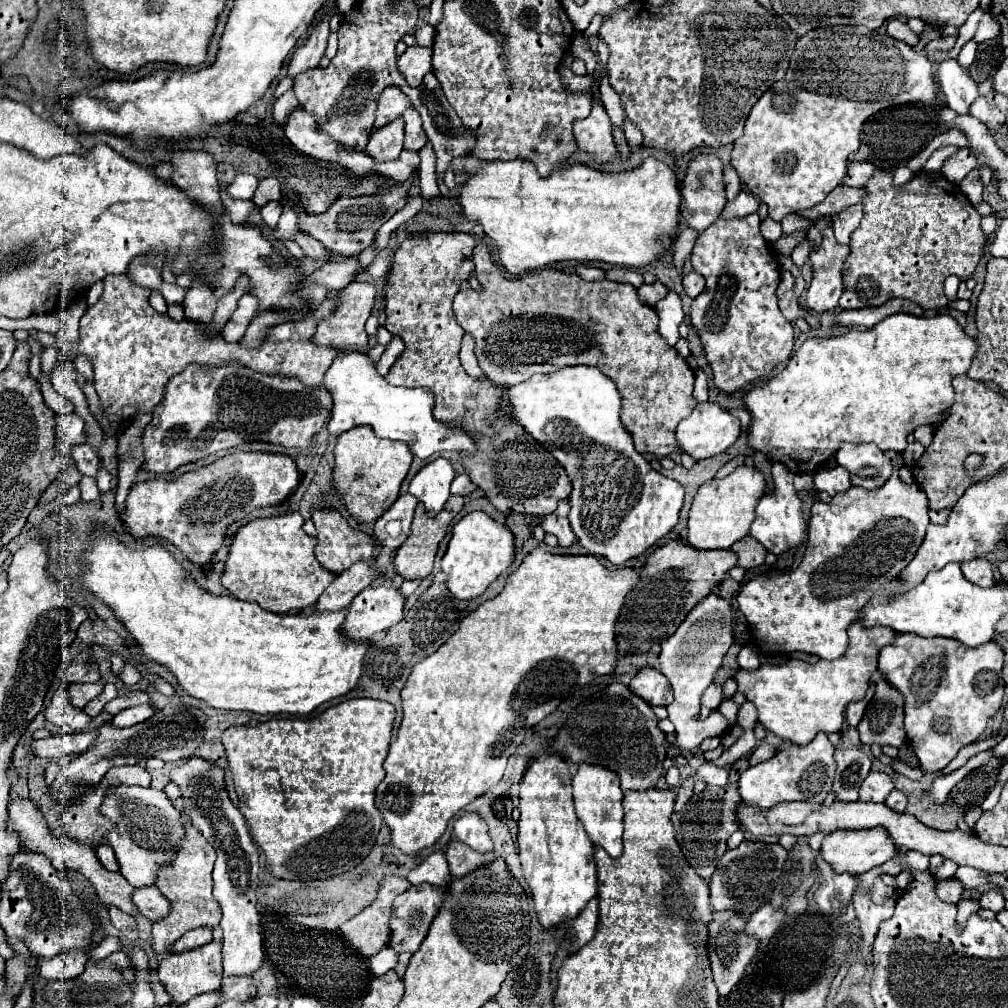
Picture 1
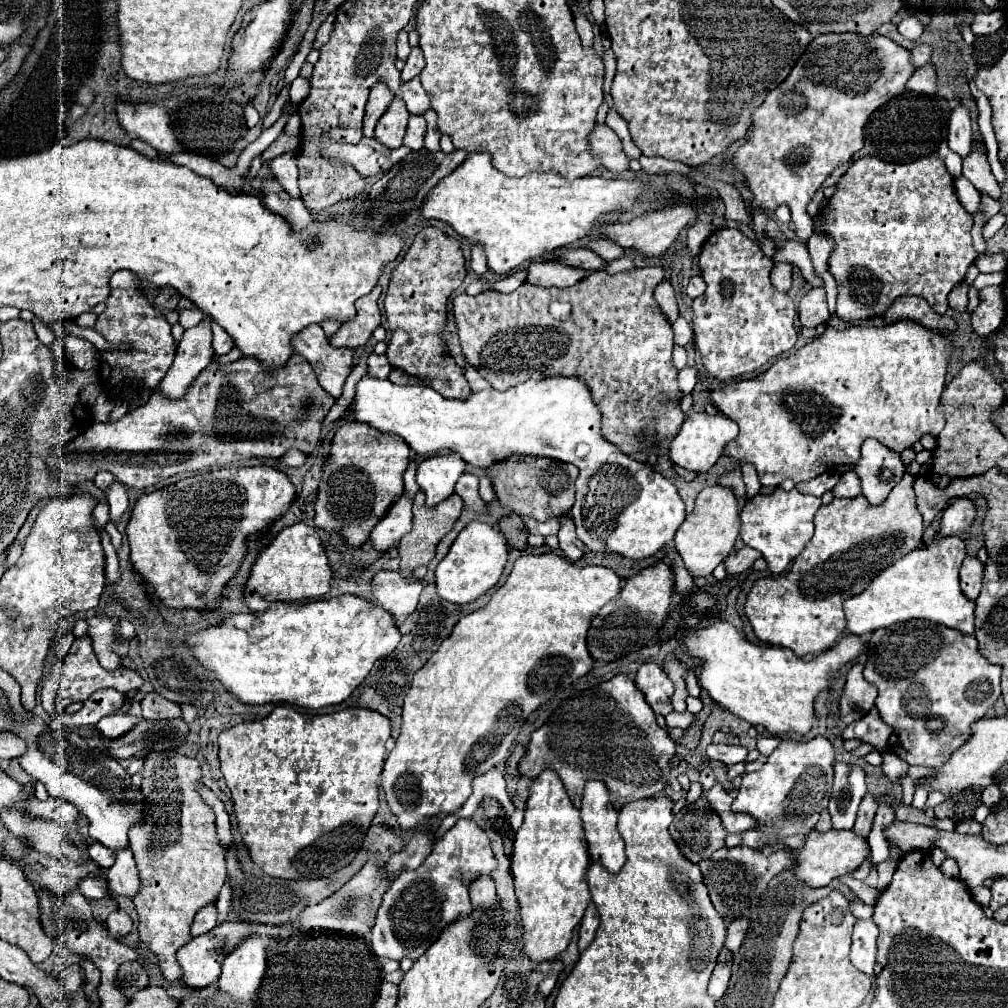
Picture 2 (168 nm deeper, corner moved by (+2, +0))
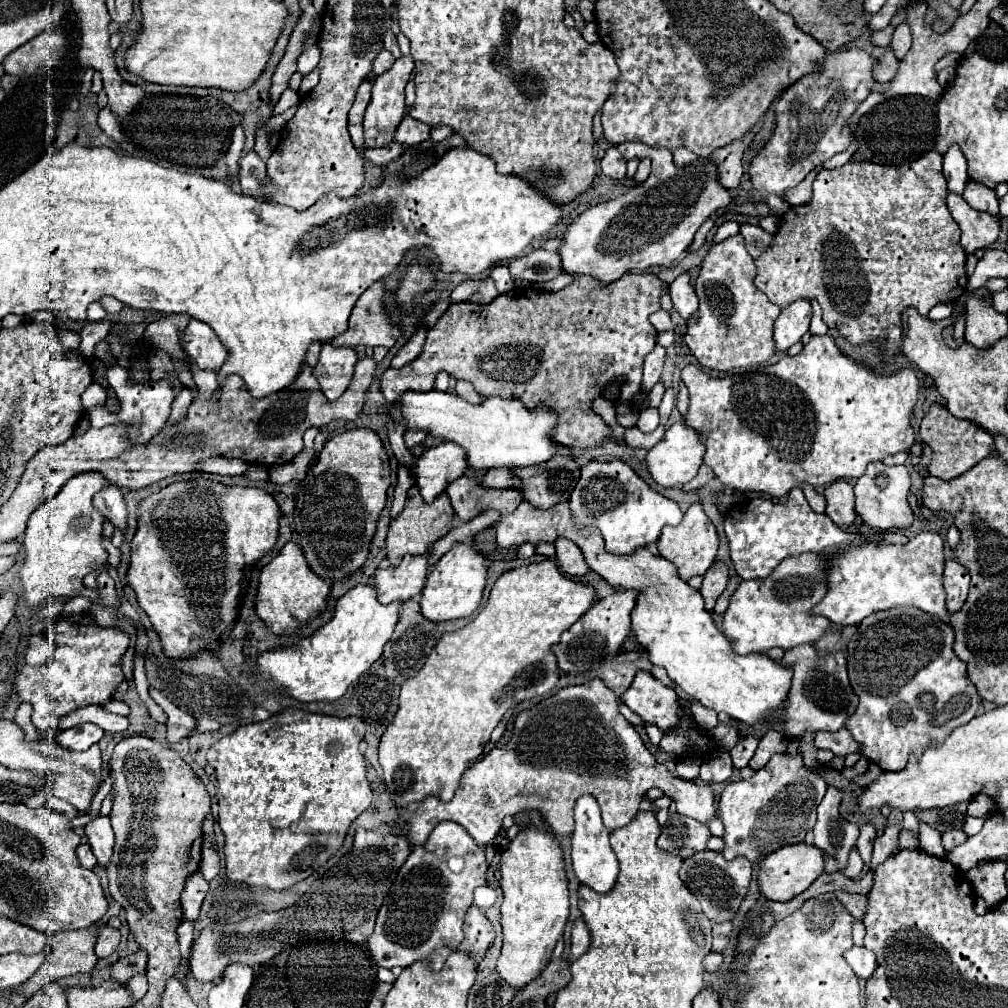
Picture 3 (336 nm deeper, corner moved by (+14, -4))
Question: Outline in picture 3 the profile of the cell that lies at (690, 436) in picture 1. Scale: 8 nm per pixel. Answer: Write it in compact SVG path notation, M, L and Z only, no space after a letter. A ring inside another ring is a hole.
M675 422L665 430L665 436L651 450L647 450L645 462L647 462L651 478L659 486L683 488L683 484L687 484L689 480L693 480L697 476L697 470L703 462L703 454L705 454L705 446L701 444L697 432L693 428L687 428L683 422Z

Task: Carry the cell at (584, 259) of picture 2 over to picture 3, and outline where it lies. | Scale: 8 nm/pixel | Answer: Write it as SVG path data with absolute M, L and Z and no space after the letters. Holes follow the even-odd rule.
M531 250L529 254L513 260L509 264L509 268L511 268L513 278L529 280L535 284L547 282L563 272L559 256L555 252L547 252L547 250Z

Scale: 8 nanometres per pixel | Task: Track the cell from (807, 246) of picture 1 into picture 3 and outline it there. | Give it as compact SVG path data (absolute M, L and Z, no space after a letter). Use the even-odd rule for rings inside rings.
M861 48L837 50L825 58L825 66L819 72L807 74L789 86L781 100L775 104L777 126L765 148L753 158L749 174L753 182L755 200L763 200L767 192L781 196L787 188L797 186L815 166L823 164L837 152L849 146L847 120L855 108L867 98L875 84L871 70L875 58ZM797 138L797 144L791 144Z

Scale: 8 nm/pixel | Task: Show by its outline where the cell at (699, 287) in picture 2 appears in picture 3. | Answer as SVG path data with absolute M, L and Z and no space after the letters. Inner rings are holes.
M683 272L669 288L669 296L673 300L673 306L681 314L683 320L689 320L697 312L697 296L695 296L695 290L689 284L689 280L691 280L691 274Z

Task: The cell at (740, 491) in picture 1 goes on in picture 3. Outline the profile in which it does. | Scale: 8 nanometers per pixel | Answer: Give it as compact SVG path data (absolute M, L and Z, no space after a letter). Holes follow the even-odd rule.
M693 504L685 512L681 524L677 524L677 526L665 526L661 530L661 538L657 540L657 548L659 548L659 554L665 560L669 560L671 564L675 564L679 578L687 582L689 578L703 576L709 570L709 566L713 564L713 560L717 556L719 538L717 538L713 522L707 518L707 514L703 512L701 504Z

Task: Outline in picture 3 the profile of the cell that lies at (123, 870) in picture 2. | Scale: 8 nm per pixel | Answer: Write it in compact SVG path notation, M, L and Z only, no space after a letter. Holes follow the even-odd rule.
M97 816L91 822L85 824L85 836L89 838L89 844L93 848L93 854L97 856L97 862L101 868L107 866L111 854L113 854L113 830L107 816Z

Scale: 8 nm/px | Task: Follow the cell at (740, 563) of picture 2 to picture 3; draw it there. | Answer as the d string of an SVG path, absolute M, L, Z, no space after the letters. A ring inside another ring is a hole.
M713 562L713 566L705 572L703 584L699 588L703 600L705 600L705 610L713 610L715 600L721 596L729 580L729 568L721 562Z

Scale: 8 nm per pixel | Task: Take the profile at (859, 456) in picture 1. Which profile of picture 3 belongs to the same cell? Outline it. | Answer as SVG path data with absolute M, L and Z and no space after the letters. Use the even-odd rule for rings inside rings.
M873 462L867 466L865 474L855 480L855 512L861 516L863 524L877 530L909 530L913 526L913 512L907 504L907 494L911 490L911 478L905 466L885 466L883 462Z

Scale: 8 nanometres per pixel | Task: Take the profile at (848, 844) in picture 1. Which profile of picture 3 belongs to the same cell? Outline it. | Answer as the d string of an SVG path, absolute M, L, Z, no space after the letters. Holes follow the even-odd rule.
M799 842L799 844L793 844L793 846L783 846L781 850L775 850L773 854L769 854L761 862L757 882L759 882L761 894L767 900L789 902L791 898L795 898L801 892L805 892L821 872L823 872L821 850L817 846L807 846L805 842Z

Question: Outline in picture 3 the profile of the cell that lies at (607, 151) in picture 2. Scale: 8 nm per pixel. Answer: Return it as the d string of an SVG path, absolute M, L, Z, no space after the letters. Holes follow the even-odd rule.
M615 146L607 150L607 154L601 160L601 172L613 180L623 180L627 174L627 160L619 154Z

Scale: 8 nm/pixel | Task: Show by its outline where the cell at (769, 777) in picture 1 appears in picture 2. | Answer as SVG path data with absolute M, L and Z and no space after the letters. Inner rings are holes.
M815 736L805 744L783 740L761 770L743 774L743 784L733 800L733 810L747 812L757 818L759 824L767 826L761 828L761 834L769 840L769 844L775 844L777 834L807 834L817 824L819 812L827 808L833 782L833 764L833 744L823 736Z

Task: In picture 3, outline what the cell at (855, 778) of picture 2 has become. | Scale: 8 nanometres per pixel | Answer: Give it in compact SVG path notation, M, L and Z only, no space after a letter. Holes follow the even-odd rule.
M827 788L823 802L817 806L817 824L815 832L815 846L827 852L831 858L837 860L839 870L843 872L849 860L849 852L855 848L859 826L845 822L839 814L841 790Z

